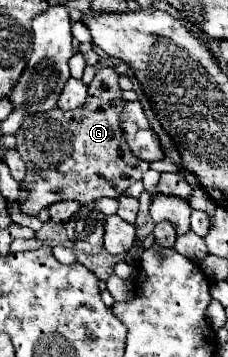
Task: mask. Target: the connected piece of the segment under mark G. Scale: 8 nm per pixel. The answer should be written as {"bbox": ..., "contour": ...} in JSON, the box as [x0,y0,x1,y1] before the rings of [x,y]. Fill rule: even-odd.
{"bbox":[16,68,150,214],"contour":[[[100,68],[90,82],[86,102],[76,110],[48,110],[46,114],[24,116],[16,132],[16,150],[26,162],[26,178],[20,184],[18,204],[26,214],[38,214],[42,208],[60,200],[76,200],[80,204],[96,198],[118,198],[130,184],[142,180],[150,168],[142,158],[134,158],[120,128],[120,114],[126,106],[118,72]]]}

